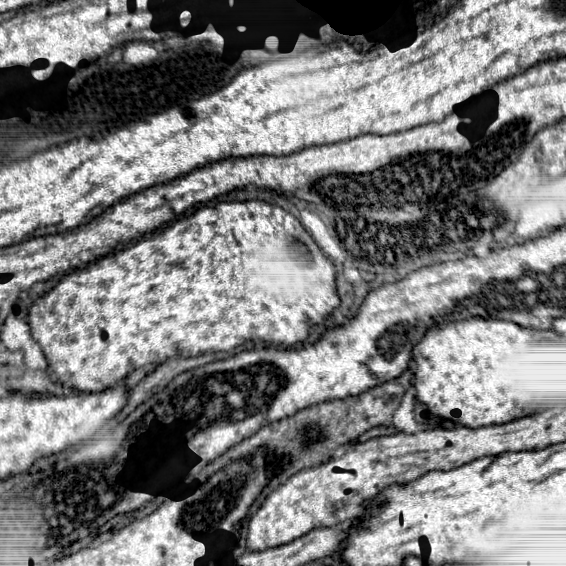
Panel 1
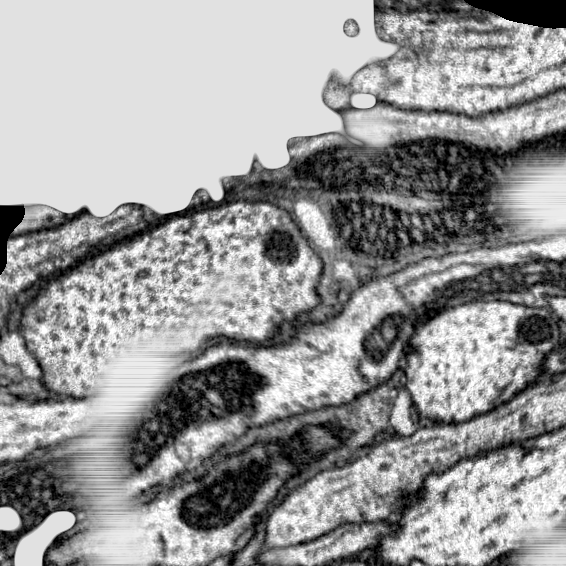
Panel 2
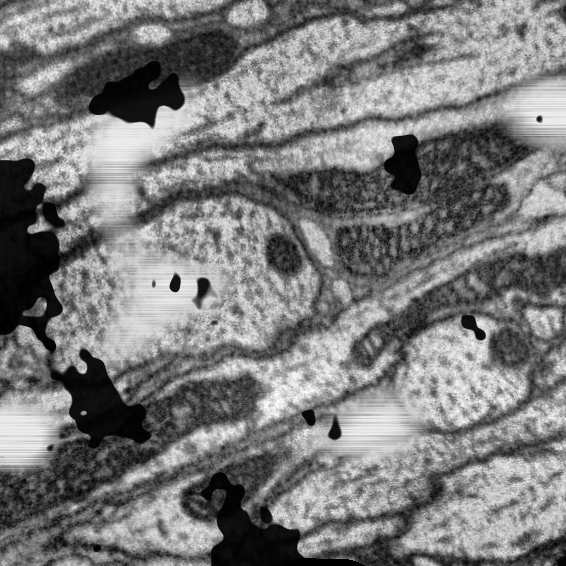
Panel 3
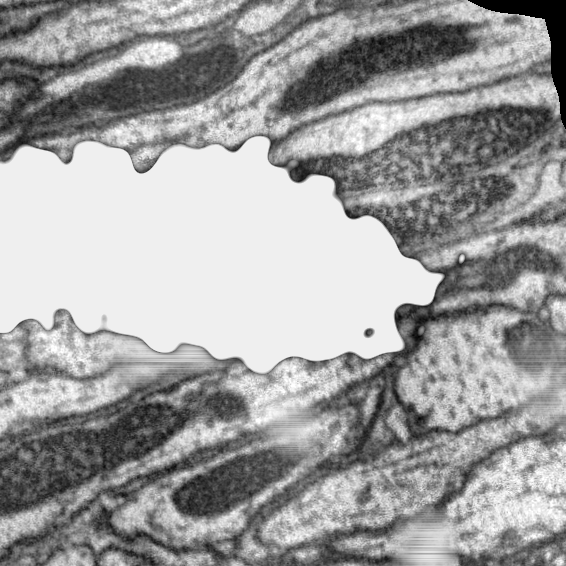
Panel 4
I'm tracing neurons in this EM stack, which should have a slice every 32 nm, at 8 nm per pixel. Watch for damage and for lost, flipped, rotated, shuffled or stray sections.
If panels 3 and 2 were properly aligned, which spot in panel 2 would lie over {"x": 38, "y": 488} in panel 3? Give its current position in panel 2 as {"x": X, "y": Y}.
{"x": 44, "y": 498}

